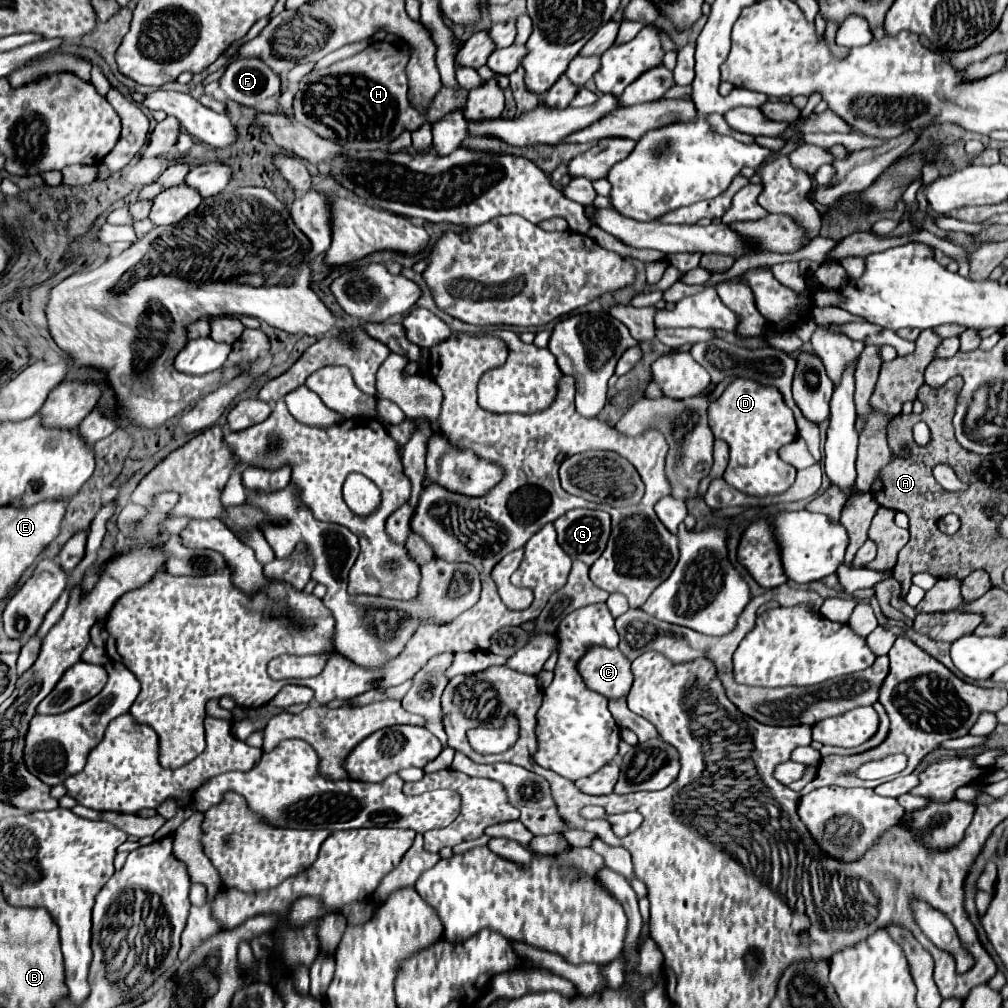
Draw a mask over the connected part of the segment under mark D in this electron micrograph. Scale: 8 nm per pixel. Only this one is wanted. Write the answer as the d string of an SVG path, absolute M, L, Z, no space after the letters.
M736 379L724 389L718 401L708 407L708 425L716 439L724 439L730 447L730 461L724 481L746 495L766 497L784 493L796 479L796 469L778 457L778 449L796 439L796 423L792 411L774 387L762 387L752 379Z

